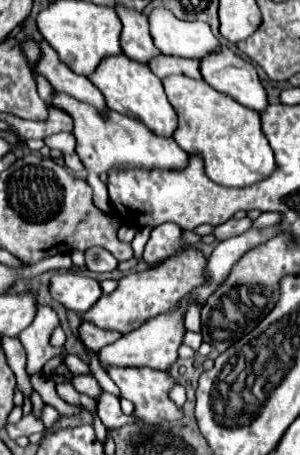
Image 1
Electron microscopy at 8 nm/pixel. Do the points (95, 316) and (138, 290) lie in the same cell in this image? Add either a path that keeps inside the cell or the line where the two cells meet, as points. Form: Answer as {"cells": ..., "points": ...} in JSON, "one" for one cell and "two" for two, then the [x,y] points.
{"cells":"one","points":[[129,308]]}

